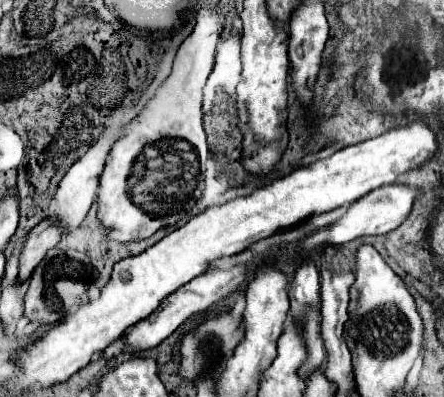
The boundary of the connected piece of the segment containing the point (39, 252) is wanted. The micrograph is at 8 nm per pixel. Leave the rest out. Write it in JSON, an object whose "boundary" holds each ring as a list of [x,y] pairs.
{"boundary":[[[44,219],[40,221],[32,233],[28,235],[26,243],[24,243],[24,251],[22,251],[22,259],[20,259],[20,279],[28,279],[34,271],[34,267],[46,257],[48,249],[56,247],[62,239],[66,231],[62,229],[62,225],[58,225],[56,219]]]}

